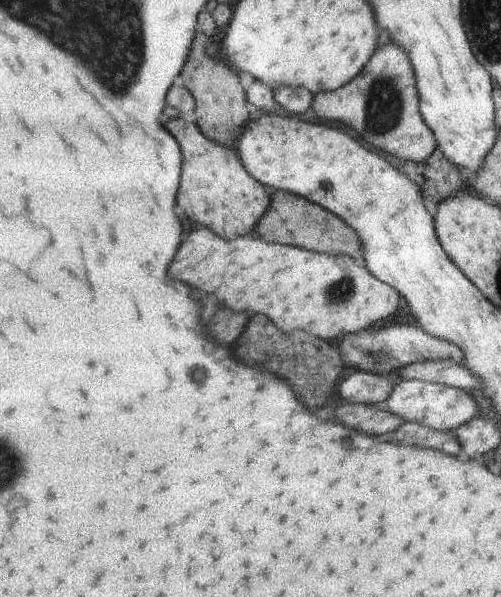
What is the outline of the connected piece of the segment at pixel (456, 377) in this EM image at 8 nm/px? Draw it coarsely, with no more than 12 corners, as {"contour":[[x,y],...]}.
{"contour":[[450,359],[417,362],[391,376],[467,391],[480,389],[466,366]]}

